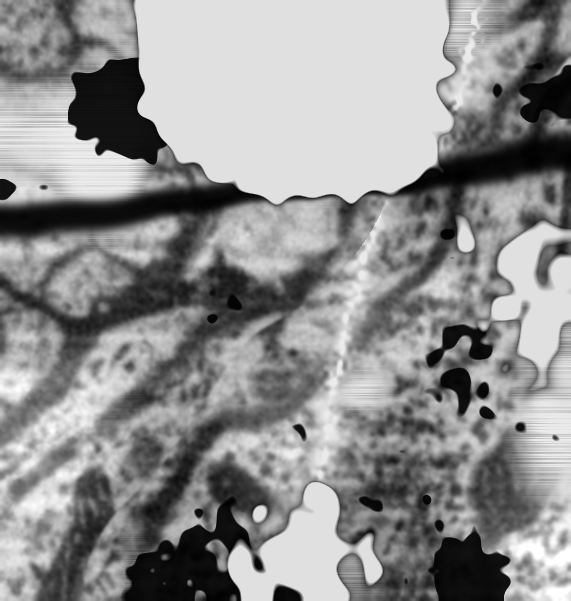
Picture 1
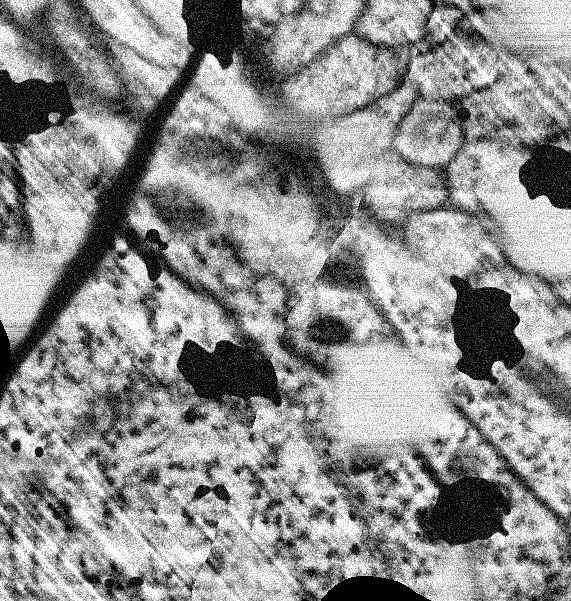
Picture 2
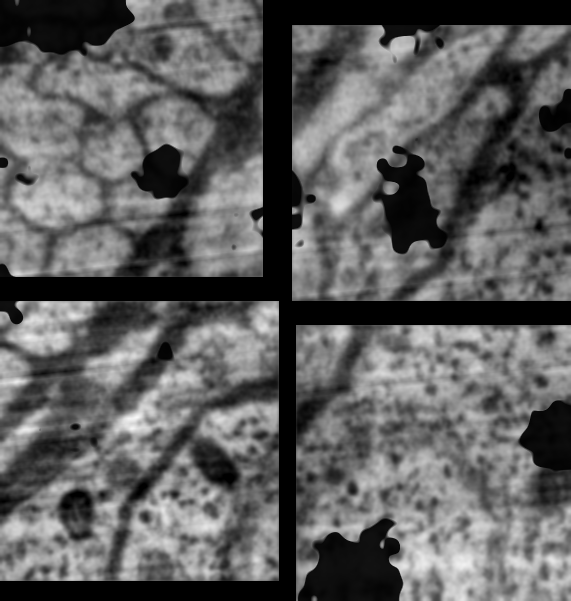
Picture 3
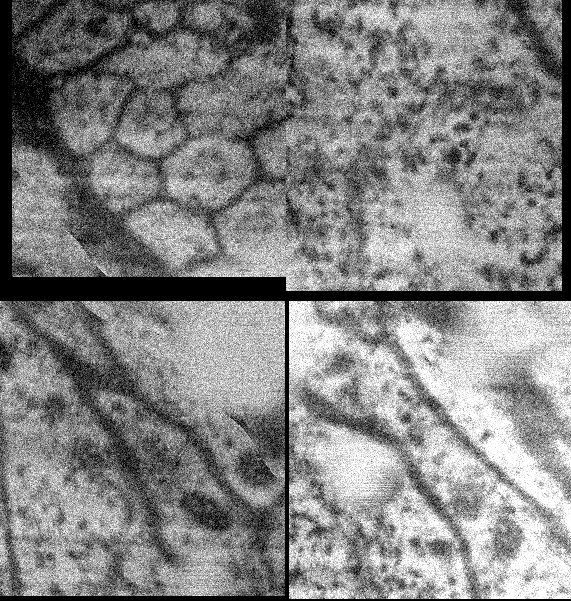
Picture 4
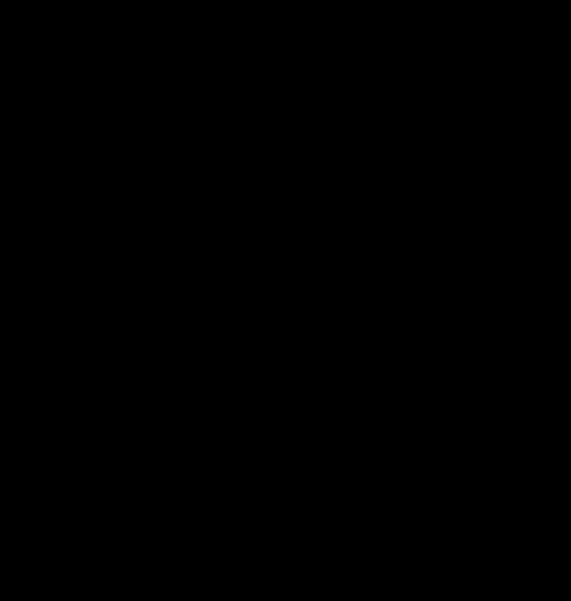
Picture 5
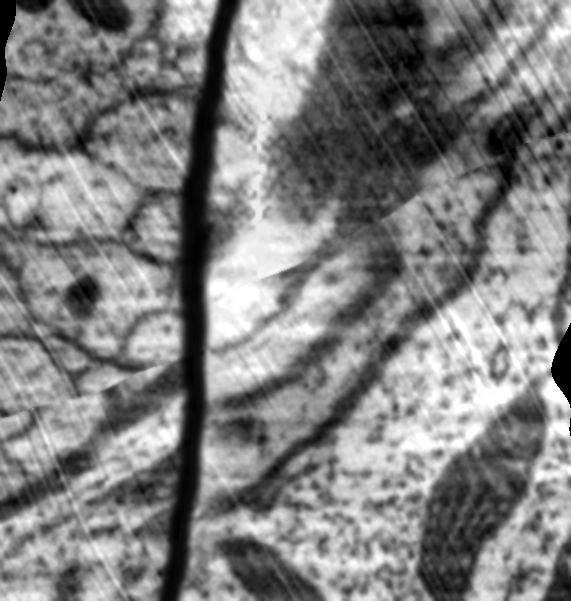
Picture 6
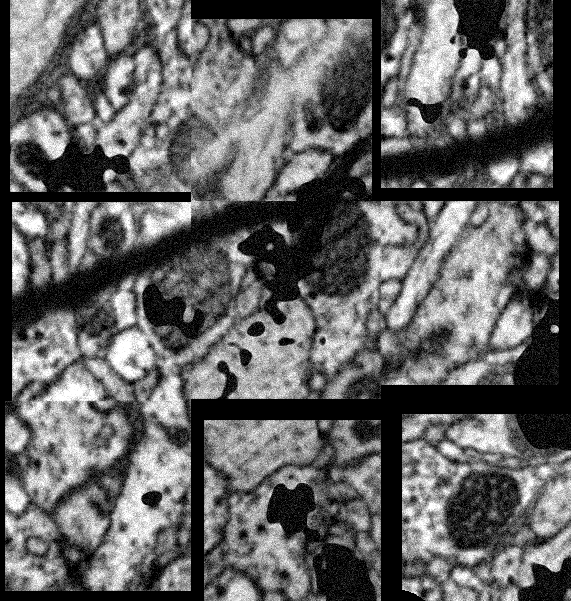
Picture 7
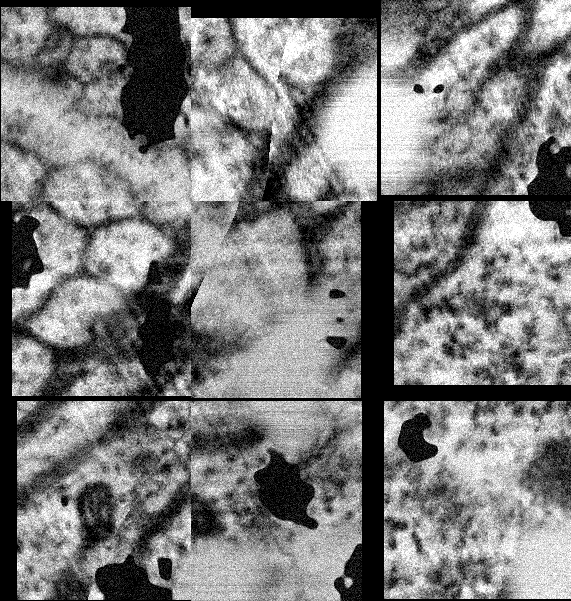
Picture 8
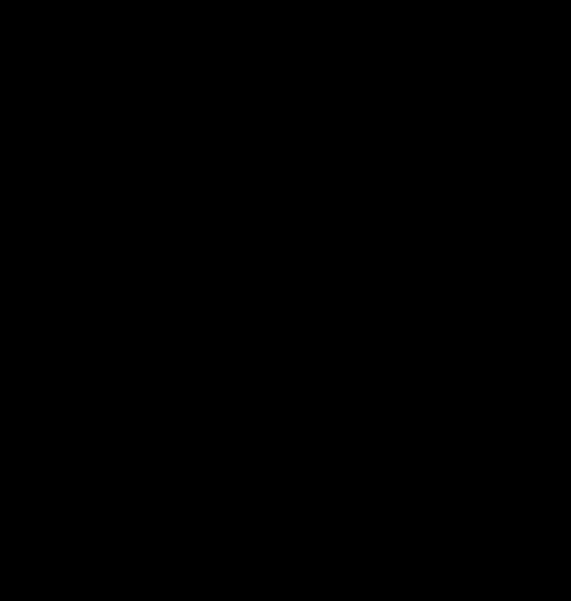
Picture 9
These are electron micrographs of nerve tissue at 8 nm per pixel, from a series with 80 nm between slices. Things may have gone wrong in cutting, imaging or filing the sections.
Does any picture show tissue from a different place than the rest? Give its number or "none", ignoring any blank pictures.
7

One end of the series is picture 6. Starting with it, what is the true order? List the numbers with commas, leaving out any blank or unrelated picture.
6, 1, 8, 3, 4, 2

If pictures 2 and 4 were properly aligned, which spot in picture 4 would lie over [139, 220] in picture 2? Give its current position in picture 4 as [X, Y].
[180, 527]

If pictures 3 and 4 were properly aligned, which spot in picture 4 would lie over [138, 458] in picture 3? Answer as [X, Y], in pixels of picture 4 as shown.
[444, 494]

